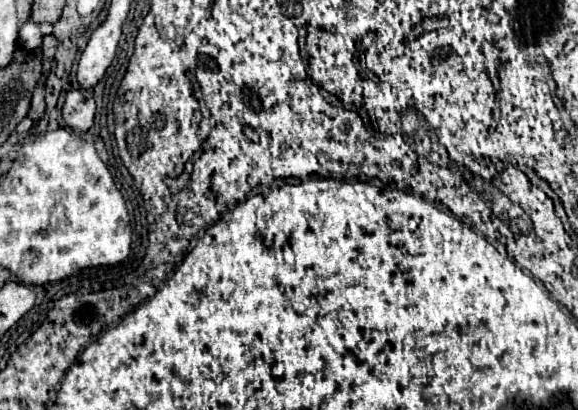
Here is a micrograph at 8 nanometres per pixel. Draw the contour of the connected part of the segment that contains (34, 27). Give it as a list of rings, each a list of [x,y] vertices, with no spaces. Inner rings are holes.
[[[25,21],[19,29],[19,45],[27,51],[33,51],[37,47],[41,47],[41,41],[43,41],[43,35],[39,31],[39,25],[35,21]]]

